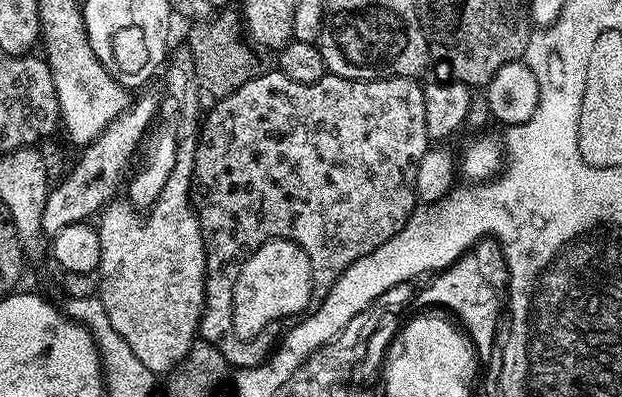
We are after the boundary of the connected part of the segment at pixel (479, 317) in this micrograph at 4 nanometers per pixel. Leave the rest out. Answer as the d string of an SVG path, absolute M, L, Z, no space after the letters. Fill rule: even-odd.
M465 253L459 256L453 262L456 263L453 267L445 266L443 268L445 271L421 293L420 303L424 309L449 307L457 315L455 318L462 324L469 340L473 341L475 354L484 360L491 357L492 346L496 343L496 322L500 319L500 295L496 292L495 285L484 276L479 261L470 255Z

